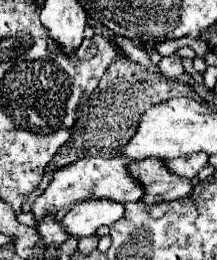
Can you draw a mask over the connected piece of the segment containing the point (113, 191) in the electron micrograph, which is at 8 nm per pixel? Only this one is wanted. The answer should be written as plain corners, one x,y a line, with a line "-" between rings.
83,157
71,165
59,167
53,173
49,187
31,203
31,211
37,221
43,221
45,215
53,215
55,221
61,221
73,205
83,203
83,201
111,199
117,203
127,203
127,201
139,201
141,195
143,195
141,185
135,183
125,169
125,157
109,157
109,159

